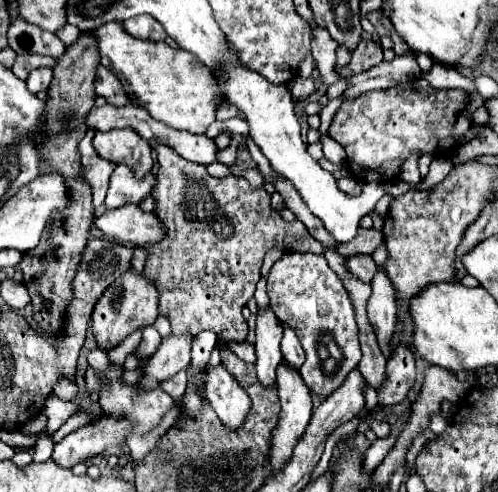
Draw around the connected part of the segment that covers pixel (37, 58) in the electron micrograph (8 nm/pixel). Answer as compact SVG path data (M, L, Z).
M17 55L15 63L13 63L13 73L19 79L25 79L29 75L29 71L37 69L37 67L55 67L57 59L55 57L45 57L45 55Z

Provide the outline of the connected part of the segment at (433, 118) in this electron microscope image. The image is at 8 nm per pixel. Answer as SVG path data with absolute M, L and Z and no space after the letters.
M415 79L415 81L407 81L407 85L397 85L391 89L381 89L381 91L369 91L361 97L357 97L355 101L345 101L331 127L329 127L329 135L331 139L335 139L337 143L341 143L341 147L347 153L347 167L351 169L353 177L355 173L361 175L363 181L393 181L397 179L403 161L413 153L445 153L445 151L455 151L459 147L459 141L451 139L449 131L453 129L457 115L467 109L471 103L469 93L461 91L461 89L433 89L425 79Z

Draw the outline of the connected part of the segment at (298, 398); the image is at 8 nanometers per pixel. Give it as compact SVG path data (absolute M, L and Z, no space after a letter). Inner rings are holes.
M279 365L277 367L277 389L279 389L279 399L281 399L281 415L279 415L277 429L273 431L273 447L271 447L273 473L275 469L283 467L283 461L287 461L287 457L291 457L291 449L295 449L295 441L299 441L299 437L303 435L303 429L307 427L307 421L311 419L311 391L307 389L297 369Z

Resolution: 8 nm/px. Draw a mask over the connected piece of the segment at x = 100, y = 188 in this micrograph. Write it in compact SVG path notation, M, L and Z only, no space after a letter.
M87 129L83 141L79 143L79 153L81 153L81 175L89 181L93 189L93 205L99 207L105 201L105 193L109 189L109 177L115 169L115 163L105 161L103 157L97 155L97 151L91 145L93 135L95 129Z

